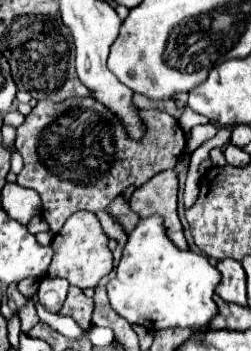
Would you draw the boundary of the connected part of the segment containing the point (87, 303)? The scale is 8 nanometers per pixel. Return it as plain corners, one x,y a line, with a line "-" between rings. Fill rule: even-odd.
70,287
68,289
68,297
60,309
60,315
68,315
72,317
84,331
88,331
90,327
90,319
86,315
80,315
78,311
94,311
94,301
90,297
86,297
80,289

